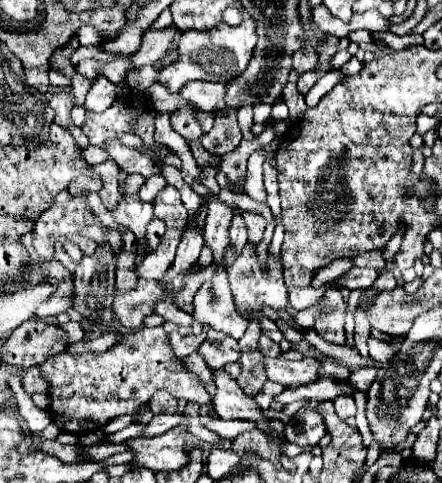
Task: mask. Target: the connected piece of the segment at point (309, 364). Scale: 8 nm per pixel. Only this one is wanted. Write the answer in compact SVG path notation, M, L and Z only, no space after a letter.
M265 358L265 370L267 378L273 382L279 382L283 386L301 386L319 380L319 366L321 360L317 358L303 358L303 360L285 360L279 358Z

